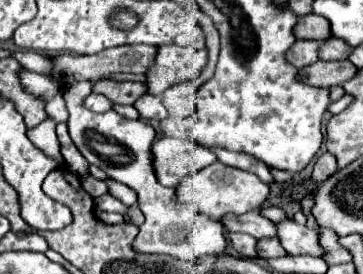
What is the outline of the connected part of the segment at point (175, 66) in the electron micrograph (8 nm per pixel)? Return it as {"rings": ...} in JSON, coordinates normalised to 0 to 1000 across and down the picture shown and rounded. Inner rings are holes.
{"rings":[[[452,164],[435,179],[424,237],[408,259],[408,339],[441,347],[463,318],[540,288],[567,237],[567,179],[540,186],[529,172]]]}

